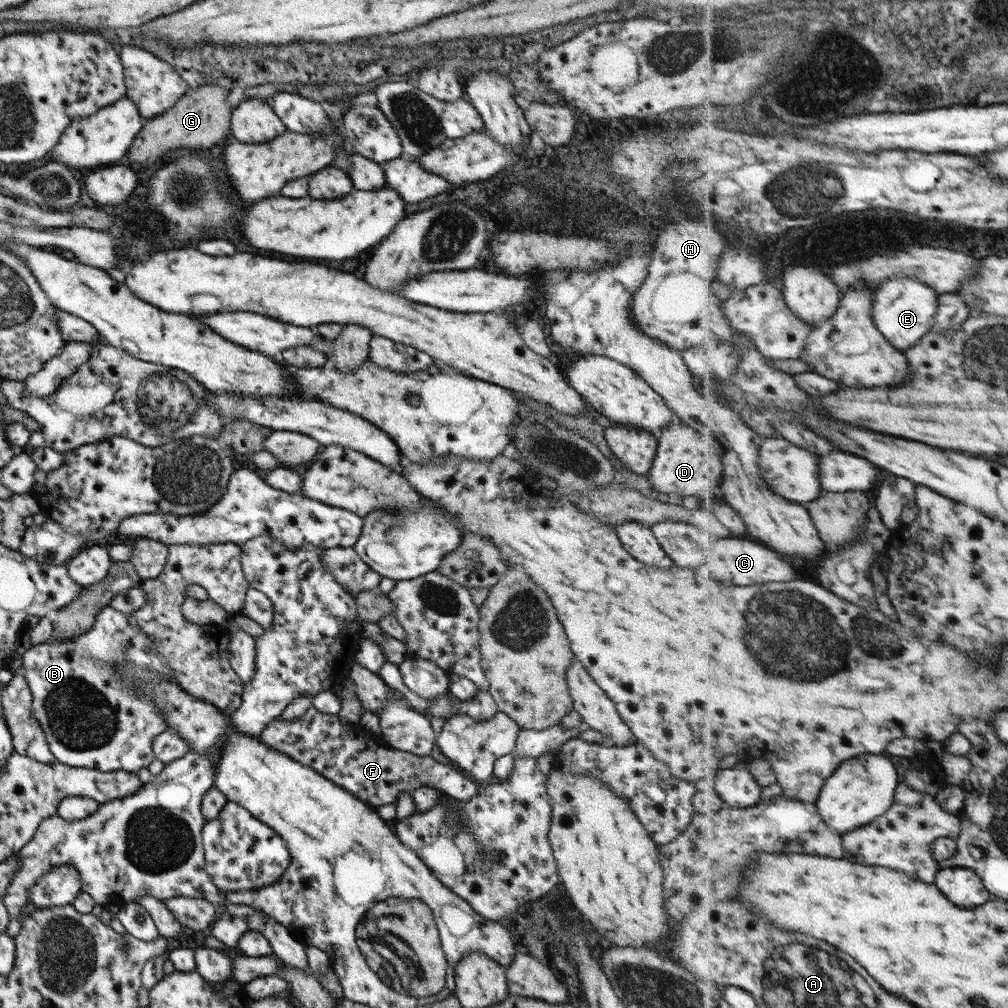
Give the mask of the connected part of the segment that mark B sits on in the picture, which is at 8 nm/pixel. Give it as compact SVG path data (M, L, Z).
M107 604L94 617L87 632L67 641L46 641L30 646L21 657L21 673L32 696L32 715L43 731L49 752L55 762L68 767L90 768L101 772L125 771L137 773L154 760L152 738L167 729L164 714L158 706L140 692L138 682L124 684L114 674L114 664L125 659L151 671L154 675L175 681L172 670L158 654L152 652L150 640L136 626L129 625L127 614L117 612Z

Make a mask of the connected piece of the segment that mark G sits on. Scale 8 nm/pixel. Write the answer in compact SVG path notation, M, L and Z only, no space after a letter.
M202 84L195 90L189 90L171 108L163 112L163 114L144 121L142 129L137 133L126 153L127 162L129 162L130 166L133 166L133 164L137 164L138 166L151 164L151 162L161 160L169 149L193 148L201 151L215 150L213 144L219 142L221 138L225 138L227 133L230 132L231 109L227 107L229 103L223 101L223 98L228 93L229 90L219 84Z

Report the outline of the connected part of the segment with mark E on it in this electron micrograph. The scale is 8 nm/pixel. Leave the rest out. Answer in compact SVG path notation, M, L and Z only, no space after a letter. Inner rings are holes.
M894 276L880 284L874 292L873 315L875 326L900 351L908 350L933 330L939 308L938 292L928 284L910 276Z

